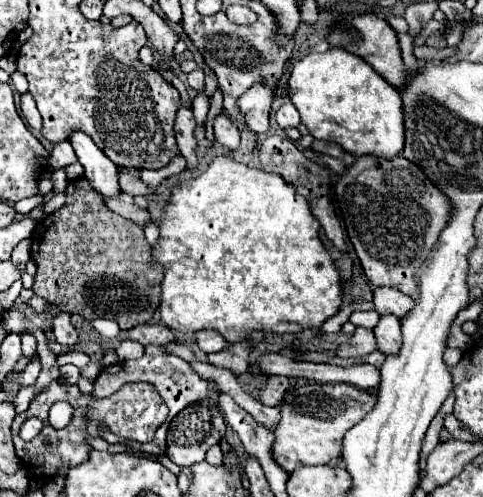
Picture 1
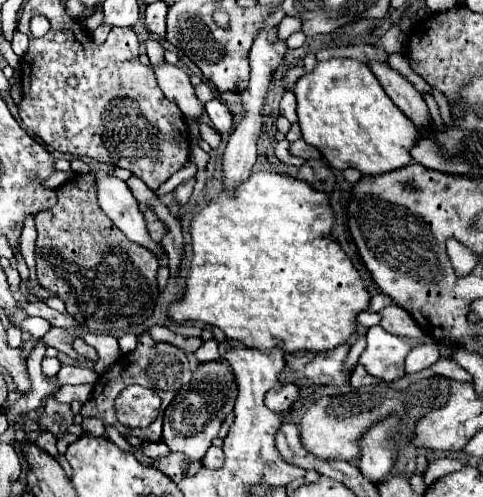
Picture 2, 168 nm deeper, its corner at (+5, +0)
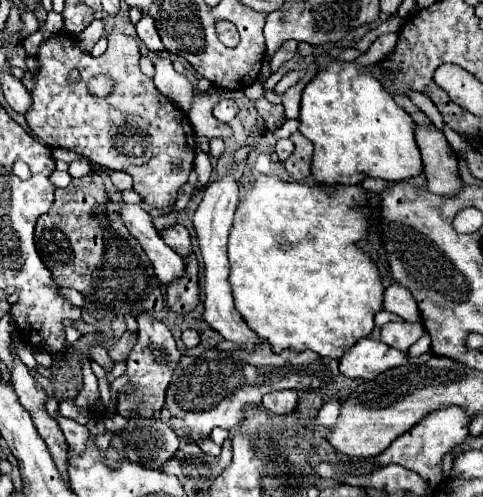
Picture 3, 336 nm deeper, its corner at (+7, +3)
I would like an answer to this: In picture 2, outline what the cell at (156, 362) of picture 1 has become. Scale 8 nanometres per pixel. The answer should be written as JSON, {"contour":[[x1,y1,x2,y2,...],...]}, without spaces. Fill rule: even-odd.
{"contour":[[142,333,138,337,138,347,128,353,128,355,122,355,108,371,104,371,100,375,100,379,94,383,94,389,92,389,92,395,88,397,88,401,84,403,80,415,82,417,96,417,100,419,104,425,112,425,112,427,118,427,118,431,126,437,126,435,132,434,136,437,140,437,142,441,160,441,162,438,163,416,164,409,170,405,170,401,176,397,176,393,180,391,180,387,188,385,192,379,192,371,190,371,190,365,188,365,188,359,186,359,186,353,180,351,178,347,174,345,168,345,168,343,156,343,154,339,150,339,150,335],[132,383,138,383,142,387,150,387,152,391,158,393,158,397,162,399,160,412,157,419,148,427,144,429,134,428,130,431,128,429,122,429,122,425,118,421,114,421,114,399,116,395,132,385]]}

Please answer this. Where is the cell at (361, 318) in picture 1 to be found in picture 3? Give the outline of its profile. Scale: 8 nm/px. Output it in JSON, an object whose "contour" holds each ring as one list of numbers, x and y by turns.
{"contour":[[334,396,330,402,326,402,320,412,318,412,318,418,316,418,316,424,324,430,330,430,332,424,336,424,336,418,338,418,338,412,340,412,340,402,338,402,338,396]]}

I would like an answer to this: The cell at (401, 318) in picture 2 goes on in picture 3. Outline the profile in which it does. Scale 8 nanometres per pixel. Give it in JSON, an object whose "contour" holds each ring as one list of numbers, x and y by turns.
{"contour":[[390,322,382,328,382,340,386,346,400,350,402,354,408,352,408,348,424,334,422,324,412,322]]}

